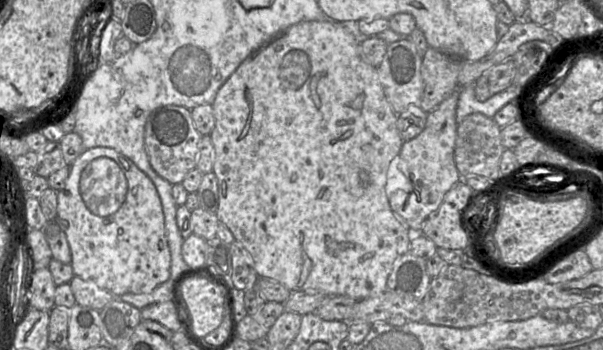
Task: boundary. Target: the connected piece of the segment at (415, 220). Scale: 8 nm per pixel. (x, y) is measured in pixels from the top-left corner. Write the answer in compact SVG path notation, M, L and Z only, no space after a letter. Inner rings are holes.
M454 91L429 112L423 131L412 140L404 142L399 153L399 170L408 178L411 192L406 194L403 190L397 190L390 196L389 204L395 215L413 233L420 233L424 221L439 208L446 193L461 180L454 159L458 98L459 91Z

